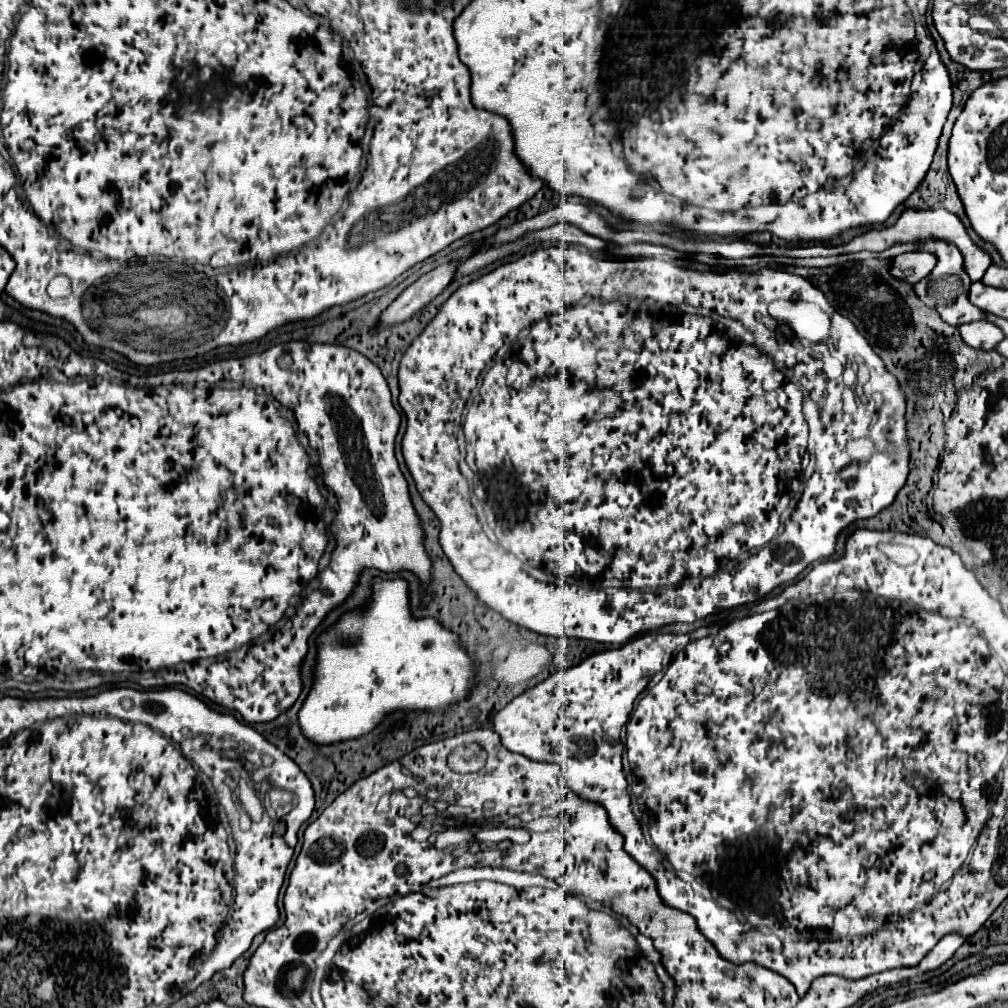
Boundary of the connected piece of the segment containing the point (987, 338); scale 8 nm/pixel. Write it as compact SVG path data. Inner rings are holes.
M983 319L961 325L959 333L967 345L971 345L973 349L983 349L983 351L991 351L1005 337L1001 329L997 329L993 323Z

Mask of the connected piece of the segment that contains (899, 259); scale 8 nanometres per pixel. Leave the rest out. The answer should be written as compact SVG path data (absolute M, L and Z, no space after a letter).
M925 251L901 253L891 259L891 277L913 285L915 281L925 279L933 271L935 261L937 261L935 255L925 253Z

